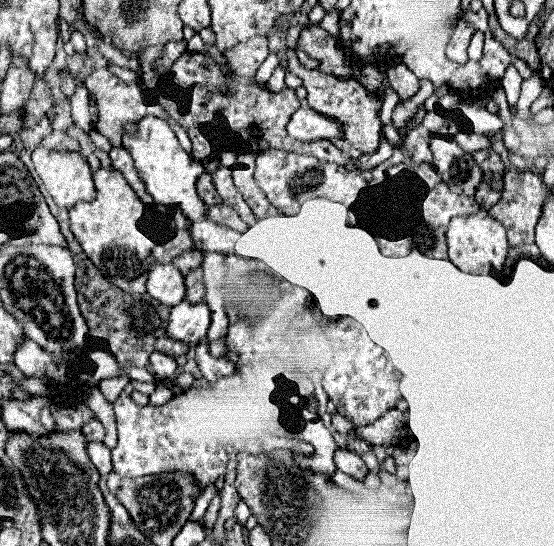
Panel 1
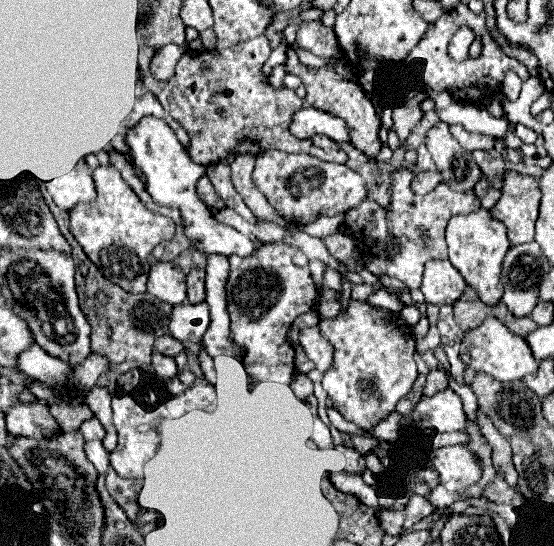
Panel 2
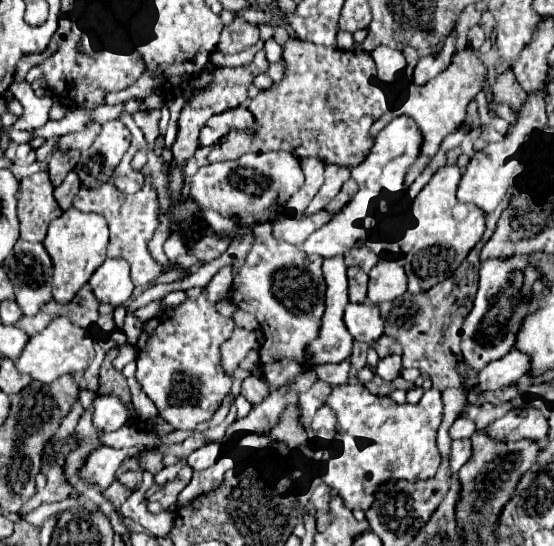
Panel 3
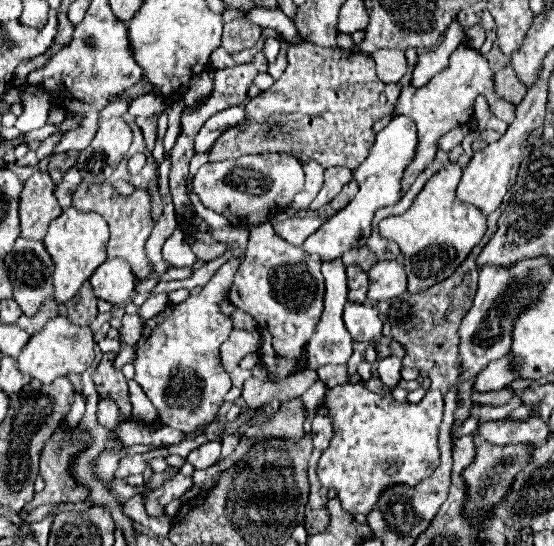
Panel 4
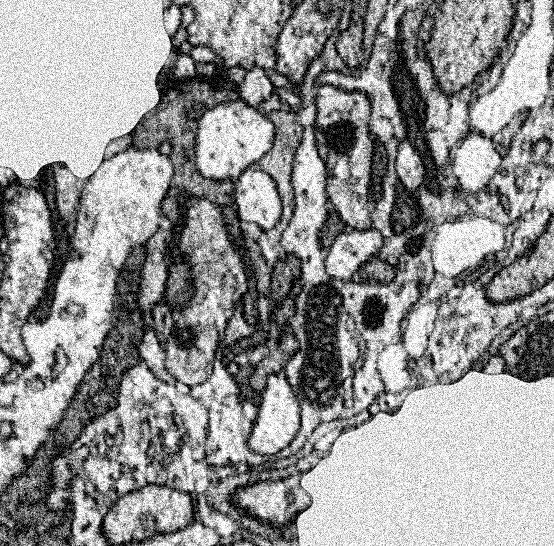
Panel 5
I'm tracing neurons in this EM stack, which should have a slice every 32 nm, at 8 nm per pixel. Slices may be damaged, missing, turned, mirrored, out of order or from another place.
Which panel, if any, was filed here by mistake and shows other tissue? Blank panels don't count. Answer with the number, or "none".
5

